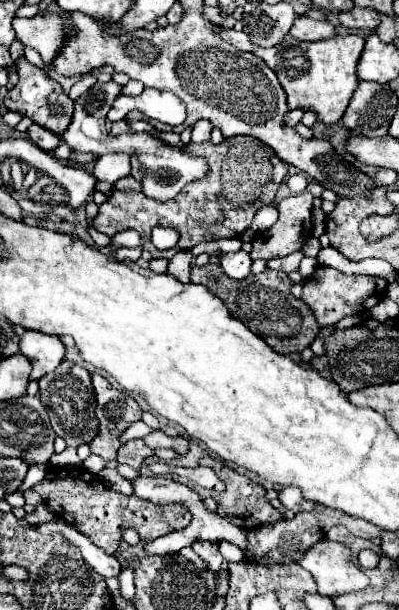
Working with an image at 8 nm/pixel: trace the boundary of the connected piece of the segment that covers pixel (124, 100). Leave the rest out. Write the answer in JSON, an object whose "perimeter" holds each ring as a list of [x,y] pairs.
{"perimeter":[[[145,88],[139,96],[121,94],[113,102],[113,106],[111,106],[109,114],[107,114],[107,120],[109,122],[123,120],[131,110],[139,110],[147,118],[159,120],[159,122],[169,124],[169,126],[179,126],[179,124],[185,122],[183,100],[177,98],[171,92],[159,92],[159,90]]]}

